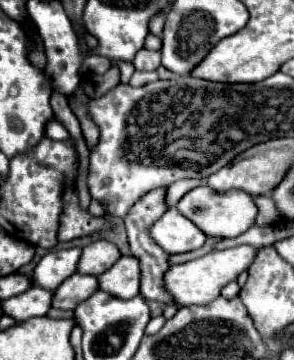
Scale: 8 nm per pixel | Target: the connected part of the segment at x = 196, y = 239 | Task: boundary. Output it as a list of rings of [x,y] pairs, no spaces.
[[[169,208],[151,228],[149,234],[155,244],[159,244],[167,254],[179,254],[179,252],[191,252],[205,244],[205,234],[187,220],[183,214],[179,214],[177,208]]]

